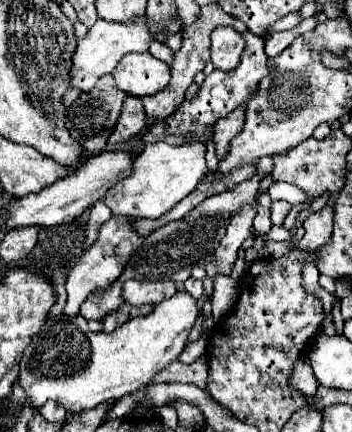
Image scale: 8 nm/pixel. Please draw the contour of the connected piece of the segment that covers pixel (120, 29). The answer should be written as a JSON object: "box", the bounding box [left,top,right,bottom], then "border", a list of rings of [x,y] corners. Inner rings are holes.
{"box":[71,17,153,93],"border":[[[139,17],[131,23],[107,23],[99,19],[93,27],[89,27],[87,35],[77,39],[73,65],[71,65],[71,87],[79,89],[81,93],[91,91],[91,87],[97,83],[101,75],[111,73],[123,55],[127,53],[145,53],[149,49],[149,43],[153,41],[153,35],[149,33],[147,17]]]}

